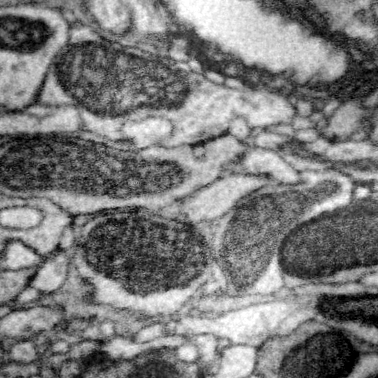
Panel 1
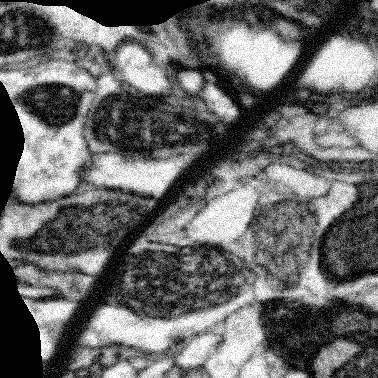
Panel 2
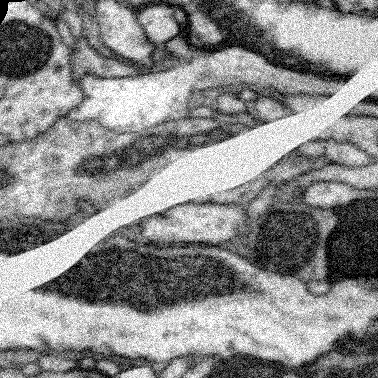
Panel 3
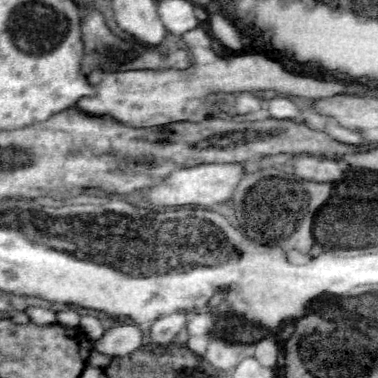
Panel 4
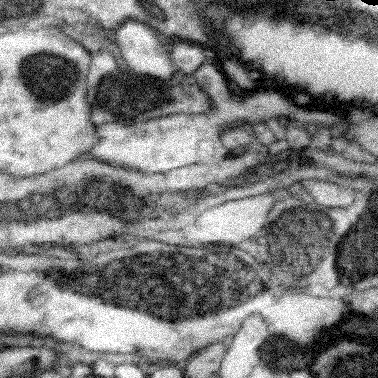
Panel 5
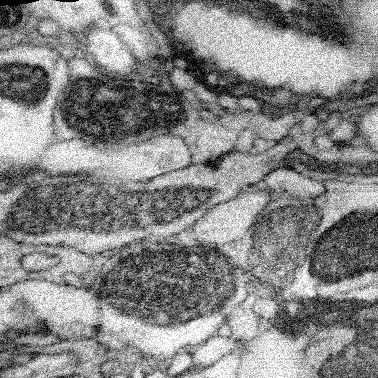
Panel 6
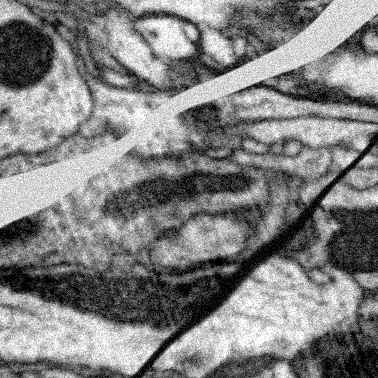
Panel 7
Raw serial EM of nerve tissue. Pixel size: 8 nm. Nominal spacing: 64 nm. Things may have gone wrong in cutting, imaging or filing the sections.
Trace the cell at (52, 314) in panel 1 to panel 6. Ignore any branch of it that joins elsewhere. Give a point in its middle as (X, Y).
(43, 369)

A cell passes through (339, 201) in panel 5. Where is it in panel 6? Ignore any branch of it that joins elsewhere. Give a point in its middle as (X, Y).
(283, 180)

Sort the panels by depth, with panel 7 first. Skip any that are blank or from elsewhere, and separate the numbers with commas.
7, 3, 4, 5, 2, 6, 1

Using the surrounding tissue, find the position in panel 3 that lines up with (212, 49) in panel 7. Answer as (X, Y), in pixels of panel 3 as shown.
(199, 28)

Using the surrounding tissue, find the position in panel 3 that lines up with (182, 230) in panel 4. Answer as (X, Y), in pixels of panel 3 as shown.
(192, 265)

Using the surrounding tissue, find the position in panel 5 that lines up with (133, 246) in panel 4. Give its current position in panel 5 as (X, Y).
(162, 289)

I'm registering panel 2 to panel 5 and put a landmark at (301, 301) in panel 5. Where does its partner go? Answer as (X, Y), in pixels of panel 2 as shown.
(295, 302)

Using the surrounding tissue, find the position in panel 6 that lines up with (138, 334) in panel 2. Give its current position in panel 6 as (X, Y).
(147, 346)

